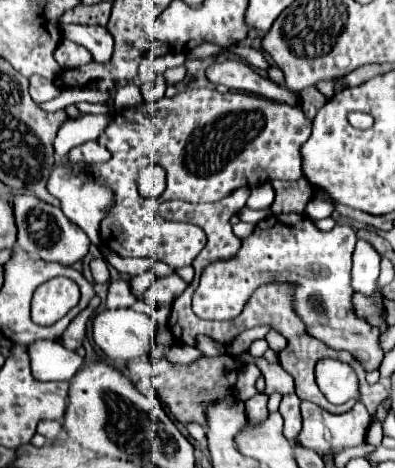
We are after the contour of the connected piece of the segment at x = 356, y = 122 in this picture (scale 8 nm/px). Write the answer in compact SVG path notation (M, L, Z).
M353 112L349 115L349 123L358 129L369 129L374 124L374 119L371 115L363 112Z

